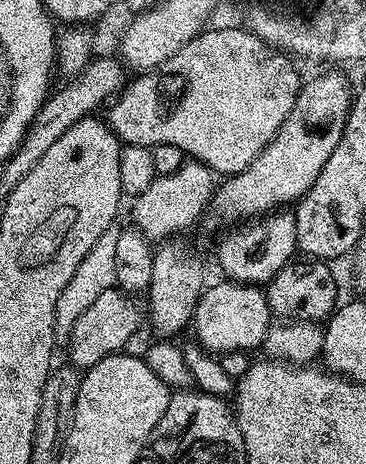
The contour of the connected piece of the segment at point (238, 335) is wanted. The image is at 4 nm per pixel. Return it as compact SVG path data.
M219 280L216 286L208 285L195 306L194 337L205 349L223 356L232 352L248 352L254 346L255 349L262 347L272 325L273 315L266 293L260 287L247 286L244 282Z

